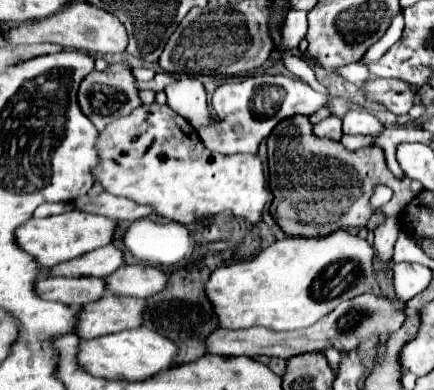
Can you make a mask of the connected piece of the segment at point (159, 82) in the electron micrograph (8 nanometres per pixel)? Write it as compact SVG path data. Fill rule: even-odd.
M159 72L157 76L148 82L136 81L136 86L140 91L152 90L153 92L159 92L163 91L167 82L171 82L171 80L167 80L167 74L165 74L165 72Z

